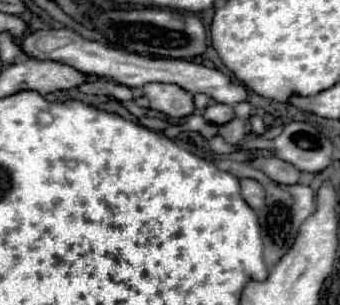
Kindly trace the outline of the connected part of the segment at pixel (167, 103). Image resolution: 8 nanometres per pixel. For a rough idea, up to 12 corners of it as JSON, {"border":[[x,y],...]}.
{"border":[[145,84],[151,108],[175,118],[195,110],[175,84]]}

